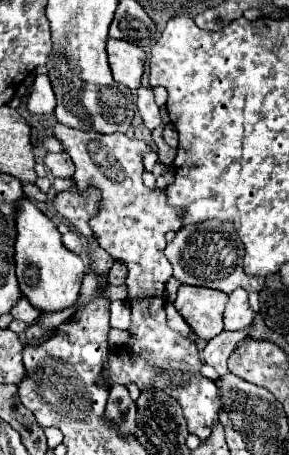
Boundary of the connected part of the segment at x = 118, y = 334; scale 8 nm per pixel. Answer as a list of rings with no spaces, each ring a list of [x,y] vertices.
[[[111,328],[108,334],[108,344],[110,347],[121,346],[131,340],[131,334],[127,330]]]

